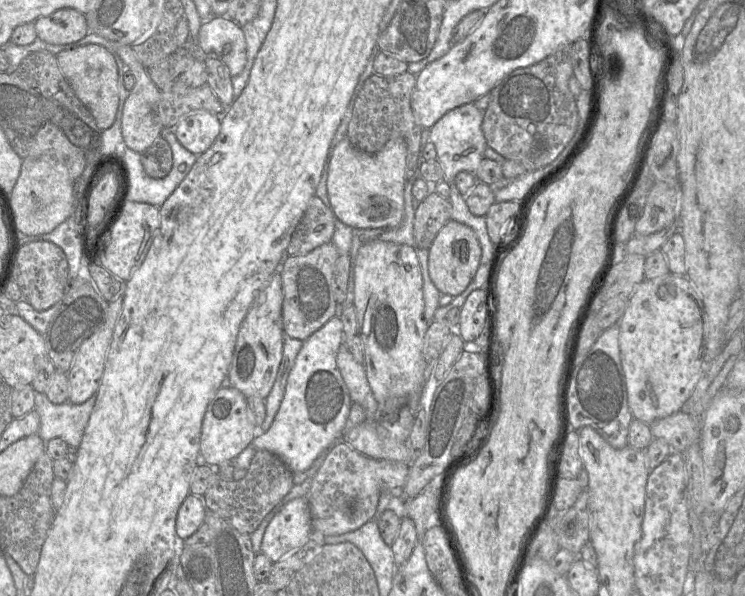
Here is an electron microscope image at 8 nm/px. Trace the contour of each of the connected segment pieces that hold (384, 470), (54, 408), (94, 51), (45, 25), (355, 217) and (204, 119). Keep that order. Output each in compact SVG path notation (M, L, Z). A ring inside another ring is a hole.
M343 440L335 442L325 452L326 458L312 477L311 488L306 496L313 531L333 536L359 529L374 519L382 491L405 498L404 487L410 464L369 458Z
M35 392L35 410L40 416L38 434L45 442L60 438L69 446L79 448L96 399L94 394L82 404L54 404L46 394Z
M85 44L71 49L65 49L56 55L58 66L78 99L90 110L100 130L108 129L115 120L118 102L118 70L113 55L99 44Z
M68 7L41 16L33 24L37 38L53 45L76 42L90 32L85 15Z
M402 136L390 140L375 154L355 148L348 137L334 148L328 168L327 192L334 215L353 229L396 228L404 217L407 144Z
M196 110L183 116L173 130L181 145L199 156L217 139L221 120L208 110Z

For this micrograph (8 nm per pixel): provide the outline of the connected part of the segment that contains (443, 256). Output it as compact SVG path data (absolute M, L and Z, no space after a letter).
M450 219L438 232L428 251L428 271L435 287L442 295L460 295L474 278L482 257L475 231L466 224Z

